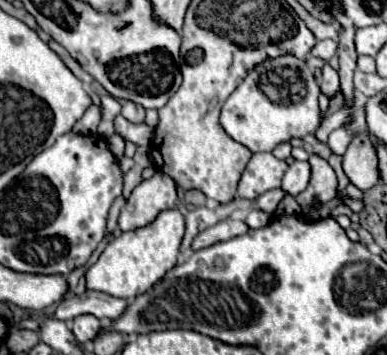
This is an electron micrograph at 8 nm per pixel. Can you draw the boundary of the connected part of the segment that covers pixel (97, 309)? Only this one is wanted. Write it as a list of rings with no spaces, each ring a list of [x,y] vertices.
[[[85,291],[81,295],[69,295],[63,299],[55,311],[55,317],[61,321],[71,321],[77,315],[95,315],[97,319],[115,321],[127,311],[125,299],[115,299],[99,291]]]

